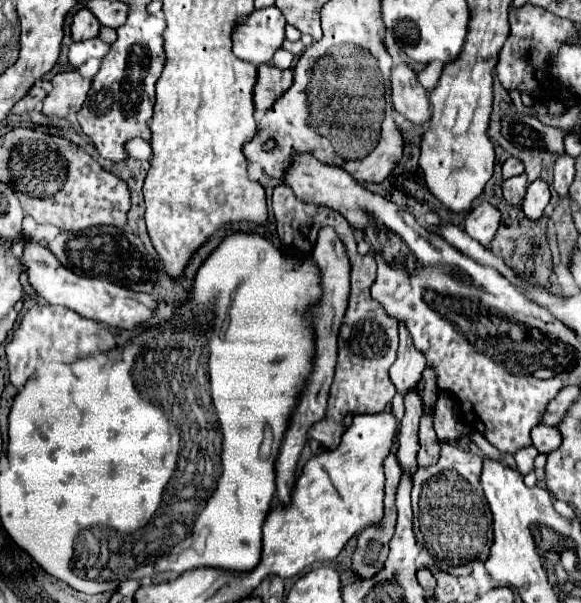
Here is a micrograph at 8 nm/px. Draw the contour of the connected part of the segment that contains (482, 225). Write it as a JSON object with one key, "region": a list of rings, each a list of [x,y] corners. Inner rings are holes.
{"region":[[[481,201],[477,207],[473,207],[473,211],[463,221],[465,231],[485,247],[491,243],[495,231],[499,229],[499,223],[501,223],[499,209],[487,201]]]}

